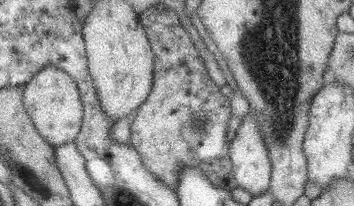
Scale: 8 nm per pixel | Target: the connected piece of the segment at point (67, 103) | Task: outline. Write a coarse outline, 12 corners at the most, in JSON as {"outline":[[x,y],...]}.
{"outline":[[56,66],[26,83],[23,105],[52,147],[72,143],[83,103]]}

